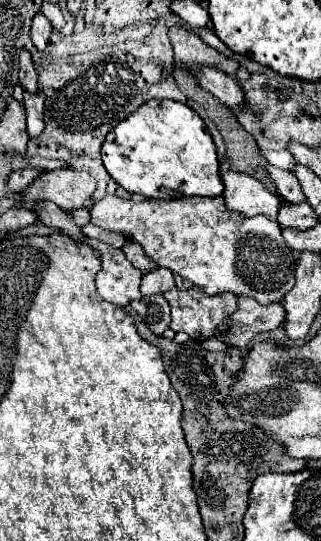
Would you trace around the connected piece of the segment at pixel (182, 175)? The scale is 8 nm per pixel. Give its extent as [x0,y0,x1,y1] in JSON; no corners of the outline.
[101,99,223,199]

